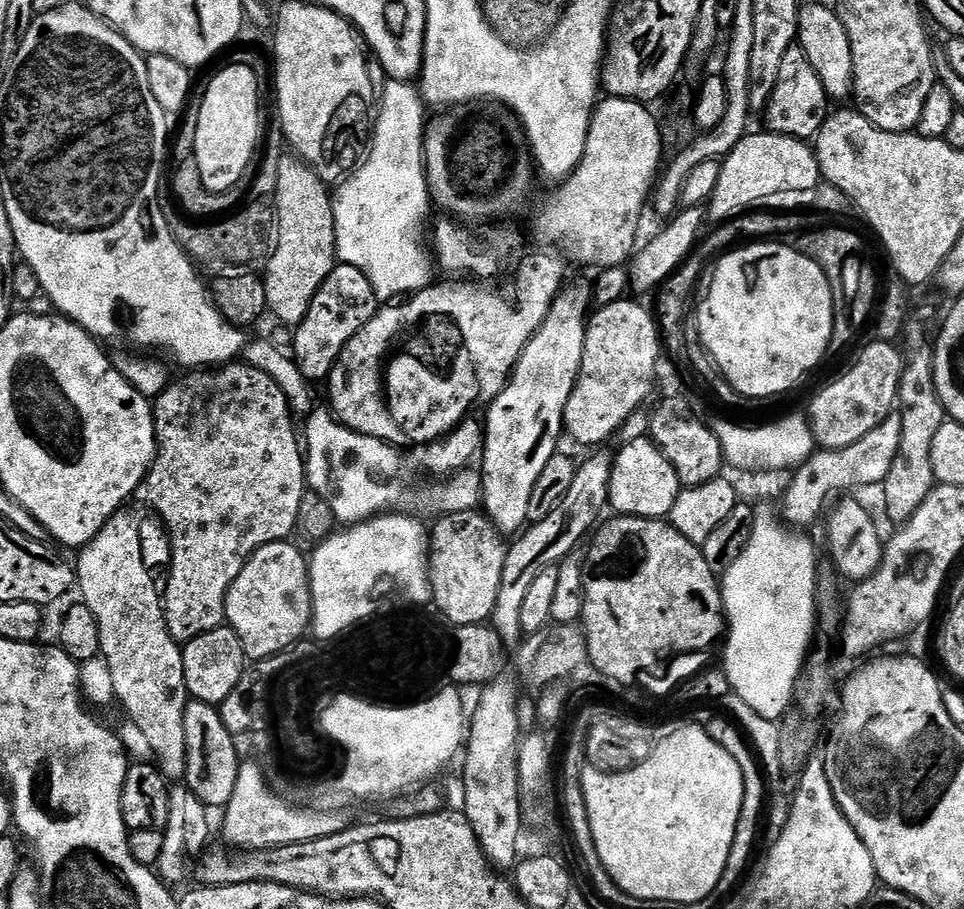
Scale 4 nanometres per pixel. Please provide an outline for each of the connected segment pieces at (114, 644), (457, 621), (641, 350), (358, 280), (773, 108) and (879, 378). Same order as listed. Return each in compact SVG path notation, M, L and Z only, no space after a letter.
M133 506L125 507L119 512L115 512L114 515L108 519L106 526L102 526L102 530L93 538L89 544L84 545L79 549L78 556L80 561L75 561L74 571L76 573L76 579L80 586L82 593L85 595L84 604L94 614L94 618L98 618L98 634L100 635L100 655L104 656L106 662L109 663L111 677L114 678L114 696L121 704L122 707L128 711L127 718L130 724L134 727L138 727L146 734L147 741L150 742L151 749L155 756L154 763L159 768L160 773L163 774L165 780L169 782L178 782L184 780L186 774L186 730L184 729L184 711L186 706L190 703L190 697L188 694L188 687L186 686L186 678L184 677L184 667L182 666L182 658L184 653L181 645L172 637L168 632L168 623L164 621L164 601L162 599L161 583L162 573L172 563L172 541L168 538L168 533L162 527L161 521L157 519L155 515L147 507L139 506L140 508L132 508Z
M475 510L470 511L466 513L446 513L444 515L441 515L439 519L437 519L438 522L436 525L433 526L432 532L430 528L430 535L427 537L426 540L426 551L427 551L427 563L428 563L428 582L429 586L431 588L431 603L433 605L436 604L437 610L435 610L441 617L443 617L444 620L448 622L450 625L483 625L485 622L491 621L492 619L492 611L494 610L494 602L497 601L498 598L498 586L500 585L500 582L502 580L502 566L504 565L504 553L506 551L505 544L503 545L500 540L502 540L501 535L496 531L495 528L492 527L492 521L488 519L487 515L483 511Z
M625 298L591 313L584 330L580 373L564 411L567 439L569 436L576 444L605 445L610 436L621 431L630 414L645 403L656 380L662 335L657 317L649 309L648 312Z
M337 263L336 269L328 275L326 282L322 282L318 294L314 294L306 318L294 328L296 337L292 340L290 352L306 381L327 381L346 342L350 342L350 338L354 338L354 334L358 334L358 330L362 330L362 326L370 322L377 310L374 286L370 286L366 274L349 264Z
M794 44L782 58L779 70L780 78L772 89L772 96L764 110L765 127L781 136L792 136L805 142L811 141L820 132L826 117L829 115L830 98L824 89L824 83L814 74L806 54L798 44Z
M871 342L860 352L856 365L849 372L844 372L833 384L828 384L812 400L812 405L806 411L806 419L811 425L815 443L821 449L836 452L846 446L854 446L854 442L868 440L871 432L887 418L893 415L900 395L900 379L904 373L905 357L900 357L897 345L892 342Z

